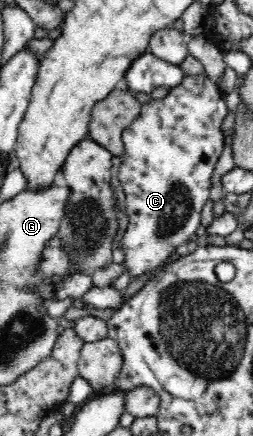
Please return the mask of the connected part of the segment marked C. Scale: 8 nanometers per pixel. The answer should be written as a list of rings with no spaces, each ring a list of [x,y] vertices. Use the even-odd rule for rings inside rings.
[[[204,74],[195,76],[186,76],[183,82],[178,87],[169,89],[169,93],[157,101],[151,100],[149,103],[141,104],[141,111],[139,111],[139,117],[132,121],[121,134],[121,139],[124,145],[124,152],[122,157],[122,163],[119,165],[118,178],[121,180],[125,194],[125,209],[123,213],[127,214],[129,218],[128,228],[125,232],[123,242],[123,248],[119,259],[123,266],[127,267],[127,270],[132,273],[132,277],[141,275],[149,269],[157,267],[167,256],[172,253],[183,249],[183,242],[191,237],[195,233],[196,229],[199,229],[201,221],[201,209],[205,205],[205,201],[209,198],[209,192],[213,185],[211,178],[213,177],[213,170],[221,157],[221,153],[225,151],[225,131],[223,130],[223,122],[230,113],[229,107],[223,97],[222,91],[218,86],[211,82]]]

